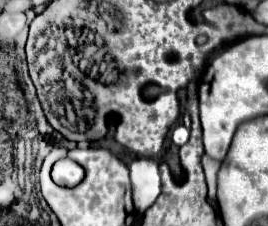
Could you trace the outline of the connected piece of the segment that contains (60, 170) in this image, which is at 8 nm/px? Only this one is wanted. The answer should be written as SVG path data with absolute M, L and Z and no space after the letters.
M65 157L65 159L59 159L53 165L51 177L61 187L75 187L79 181L83 181L85 171L83 171L83 167L79 163L75 163L75 161L71 161L71 159Z

